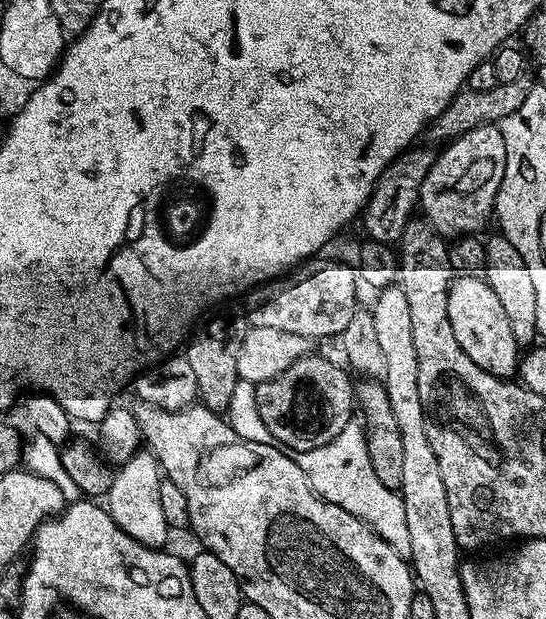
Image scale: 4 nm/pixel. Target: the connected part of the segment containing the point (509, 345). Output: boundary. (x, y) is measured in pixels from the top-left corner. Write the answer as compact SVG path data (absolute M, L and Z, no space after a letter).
M458 275L454 279L447 294L447 318L451 318L451 330L455 330L463 354L467 354L479 370L487 370L487 374L502 378L517 376L519 345L515 342L515 334L511 334L511 326L495 290L491 290L484 278Z

